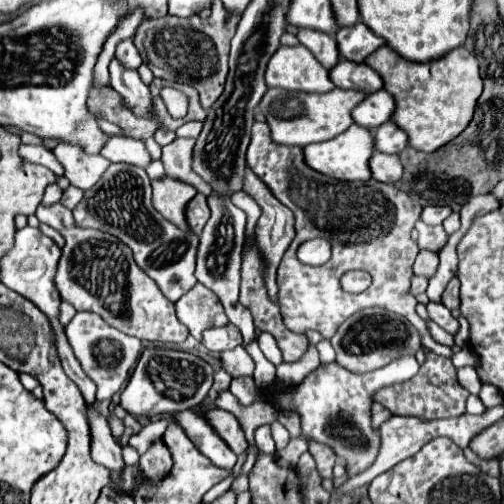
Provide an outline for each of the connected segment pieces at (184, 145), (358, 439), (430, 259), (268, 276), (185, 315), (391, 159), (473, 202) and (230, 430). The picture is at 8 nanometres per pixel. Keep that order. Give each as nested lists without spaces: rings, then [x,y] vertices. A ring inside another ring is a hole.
[[[176,137],[170,145],[162,147],[162,165],[166,169],[166,175],[172,179],[180,179],[182,183],[188,183],[196,187],[198,193],[210,195],[208,183],[204,183],[192,169],[190,169],[190,159],[192,159],[192,145],[194,139],[180,139]]]
[[[406,355],[400,359],[394,359],[382,369],[356,375],[350,373],[336,363],[330,363],[324,369],[314,369],[302,385],[294,393],[280,393],[280,395],[268,395],[268,401],[274,407],[286,407],[292,405],[292,409],[300,415],[302,419],[302,435],[308,435],[320,443],[330,445],[338,457],[342,457],[348,465],[348,475],[356,475],[364,471],[366,467],[372,465],[376,459],[378,447],[380,447],[380,437],[370,425],[370,395],[372,391],[392,385],[392,383],[402,383],[408,381],[418,373],[418,361],[414,355]]]
[[[420,251],[416,261],[414,261],[414,275],[424,275],[424,277],[434,277],[438,269],[438,257],[430,251]]]
[[[248,169],[246,179],[244,179],[244,191],[262,209],[262,215],[260,215],[258,225],[256,225],[256,247],[260,249],[260,255],[264,259],[264,283],[266,283],[266,291],[270,295],[270,299],[276,303],[276,289],[278,289],[276,287],[276,269],[278,269],[278,263],[280,263],[284,251],[288,249],[288,245],[294,239],[294,215],[270,193],[270,189],[250,169]]]
[[[196,283],[186,295],[182,295],[182,299],[176,301],[176,315],[190,329],[190,335],[196,341],[202,341],[202,333],[206,329],[224,327],[228,323],[218,297],[200,283]]]
[[[374,153],[370,163],[372,179],[382,183],[396,183],[402,177],[402,165],[398,155],[386,155],[386,153]]]
[[[484,193],[484,195],[470,197],[470,199],[462,205],[462,209],[460,209],[462,229],[458,231],[458,235],[462,235],[462,233],[470,227],[472,219],[476,219],[476,217],[480,217],[480,215],[488,213],[488,211],[494,211],[496,207],[500,207],[500,199],[498,199],[498,197],[494,197],[492,193]]]
[[[208,409],[204,411],[204,417],[208,419],[208,423],[212,425],[212,429],[226,441],[226,445],[236,453],[244,453],[248,449],[248,443],[244,439],[244,433],[236,421],[236,417],[224,409]]]

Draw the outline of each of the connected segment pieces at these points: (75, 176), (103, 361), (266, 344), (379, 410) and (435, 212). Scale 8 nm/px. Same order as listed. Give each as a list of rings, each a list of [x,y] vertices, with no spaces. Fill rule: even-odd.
[[[58,145],[54,155],[58,155],[58,161],[64,167],[64,177],[82,191],[92,189],[110,165],[110,161],[102,155],[88,155],[80,147],[72,145]]]
[[[78,311],[72,317],[72,321],[64,327],[64,333],[68,337],[68,343],[70,343],[76,359],[84,367],[84,373],[98,387],[96,399],[98,401],[112,399],[112,395],[128,379],[128,373],[134,367],[134,363],[136,363],[136,359],[138,359],[138,355],[142,351],[142,341],[136,339],[136,337],[124,335],[122,331],[118,331],[118,329],[110,327],[108,323],[104,323],[104,319],[100,319],[100,315],[88,313],[88,311]]]
[[[260,333],[258,343],[260,343],[260,349],[262,349],[262,353],[266,355],[266,359],[270,359],[274,365],[280,365],[280,363],[282,363],[280,349],[278,349],[276,341],[272,339],[272,335],[268,335],[268,333]]]
[[[376,403],[376,407],[372,407],[372,425],[376,427],[376,431],[378,431],[380,423],[384,423],[384,419],[390,419],[390,417],[392,417],[392,413],[388,409],[384,409],[380,403]]]
[[[426,205],[422,211],[422,221],[428,225],[442,225],[442,221],[452,213],[448,205]]]

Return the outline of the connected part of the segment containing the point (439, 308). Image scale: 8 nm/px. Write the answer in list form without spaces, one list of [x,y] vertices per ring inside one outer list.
[[[428,303],[428,315],[432,321],[436,321],[444,331],[448,331],[450,335],[456,335],[460,325],[458,325],[458,319],[442,305],[442,303]]]

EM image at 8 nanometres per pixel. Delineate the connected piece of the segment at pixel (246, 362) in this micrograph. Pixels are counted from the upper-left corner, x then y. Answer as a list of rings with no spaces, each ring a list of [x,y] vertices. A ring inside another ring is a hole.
[[[236,347],[234,351],[222,353],[220,365],[222,365],[222,369],[228,371],[232,377],[252,375],[252,371],[254,371],[254,361],[250,359],[250,355],[248,355],[242,347]]]

